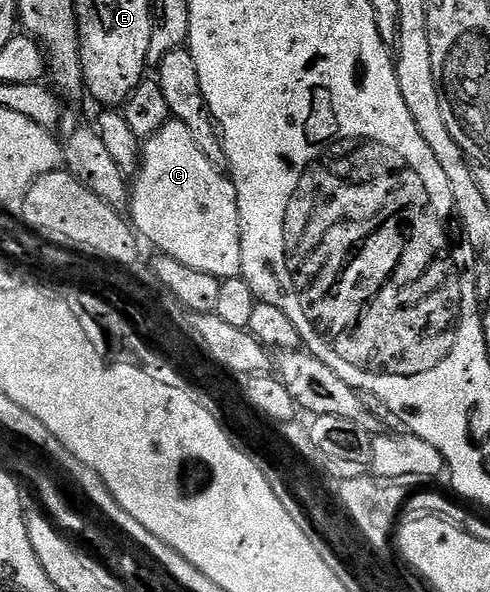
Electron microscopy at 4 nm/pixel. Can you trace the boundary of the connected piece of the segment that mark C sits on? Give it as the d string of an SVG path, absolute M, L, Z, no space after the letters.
M170 120L159 132L144 139L139 165L131 178L128 213L133 214L134 231L164 257L174 258L179 264L187 264L187 268L195 268L195 272L207 272L207 276L222 280L240 275L241 225L235 184L222 167L211 164L211 160L199 152L199 144L195 144L191 132L187 132L187 124Z

